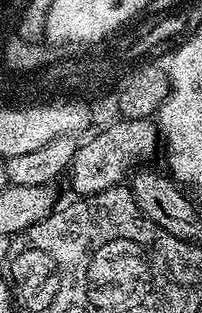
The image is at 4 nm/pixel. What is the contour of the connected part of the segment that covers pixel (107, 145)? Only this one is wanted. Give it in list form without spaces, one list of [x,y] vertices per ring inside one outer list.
[[[117,119],[109,128],[101,130],[97,136],[89,135],[88,141],[77,147],[72,163],[66,173],[66,180],[72,183],[77,197],[94,196],[96,193],[123,185],[129,179],[130,173],[137,166],[144,166],[159,149],[162,137],[155,119],[126,120]]]

